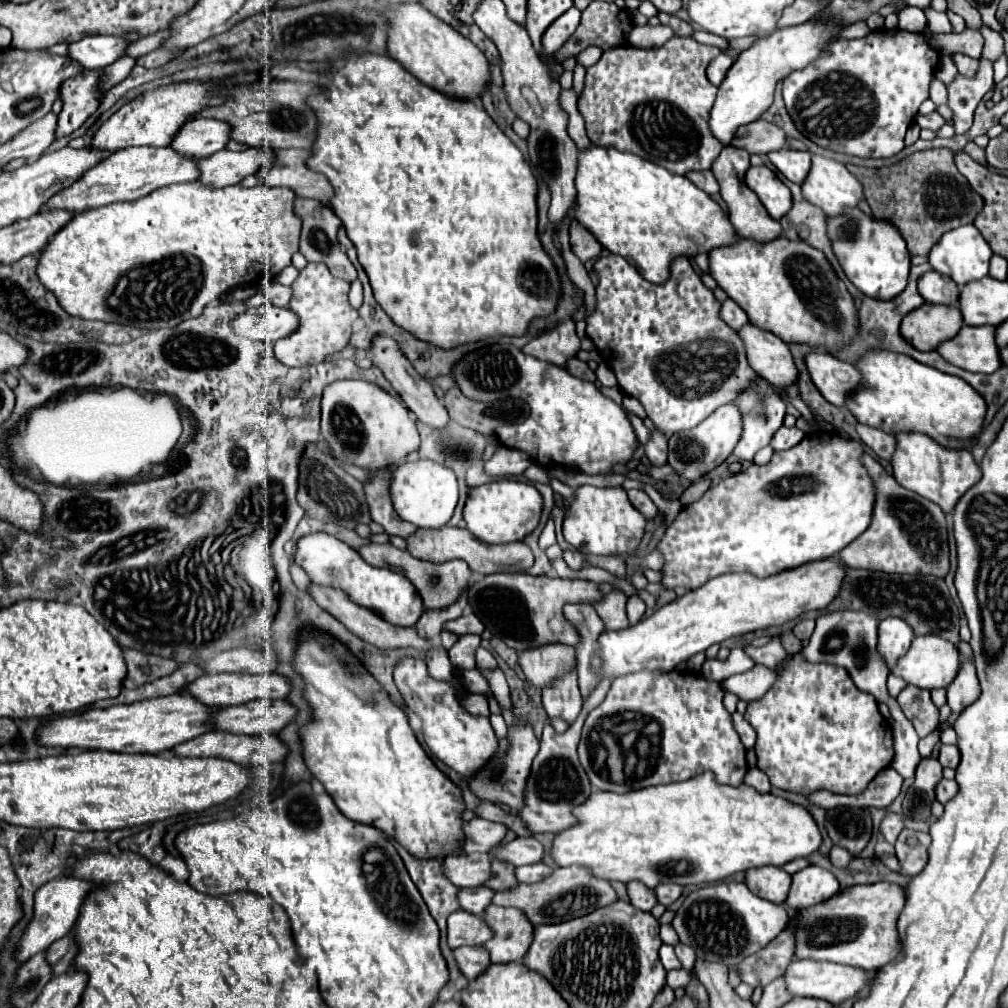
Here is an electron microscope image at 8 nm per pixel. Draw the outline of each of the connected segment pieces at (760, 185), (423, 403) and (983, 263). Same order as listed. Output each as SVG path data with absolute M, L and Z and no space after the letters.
M767 166L749 168L745 174L745 184L759 196L759 200L775 220L781 220L781 216L789 212L791 192Z
M373 336L371 338L371 362L385 374L385 378L391 382L391 386L395 388L395 392L401 396L401 400L405 402L405 406L417 416L417 420L433 426L433 428L443 428L449 422L449 414L445 412L445 406L441 404L441 400L435 396L433 386L415 372L413 364L409 364L409 360L403 356L401 348L397 346L397 342L393 342L389 336Z
M965 224L963 228L945 232L945 236L941 236L941 240L931 248L927 258L929 258L929 264L933 270L949 276L959 286L965 286L971 280L979 280L979 278L987 276L991 256L993 256L993 252L991 252L989 244L985 242L985 238L979 234L979 230L973 224Z

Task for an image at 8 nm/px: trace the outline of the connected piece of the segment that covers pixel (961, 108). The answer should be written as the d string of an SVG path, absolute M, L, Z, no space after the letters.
M981 60L977 78L969 80L965 76L957 76L953 84L949 84L949 102L947 106L953 110L953 126L956 134L967 134L973 124L973 112L981 98L995 88L993 82L993 64Z

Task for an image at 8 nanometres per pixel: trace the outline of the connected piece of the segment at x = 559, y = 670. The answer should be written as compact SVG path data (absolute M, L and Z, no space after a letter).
M551 644L549 648L533 648L519 654L519 664L527 676L527 682L537 688L545 688L569 672L577 664L577 658L575 648Z

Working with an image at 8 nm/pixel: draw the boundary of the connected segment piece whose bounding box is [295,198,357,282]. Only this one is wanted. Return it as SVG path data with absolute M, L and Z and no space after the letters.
M297 198L295 200L295 212L299 218L303 218L303 230L301 230L301 246L299 252L307 258L307 262L321 262L325 264L333 276L343 278L353 282L357 278L357 270L347 258L347 254L341 250L337 242L337 230L341 226L339 216L325 204L319 204L317 200L307 200L307 198Z

